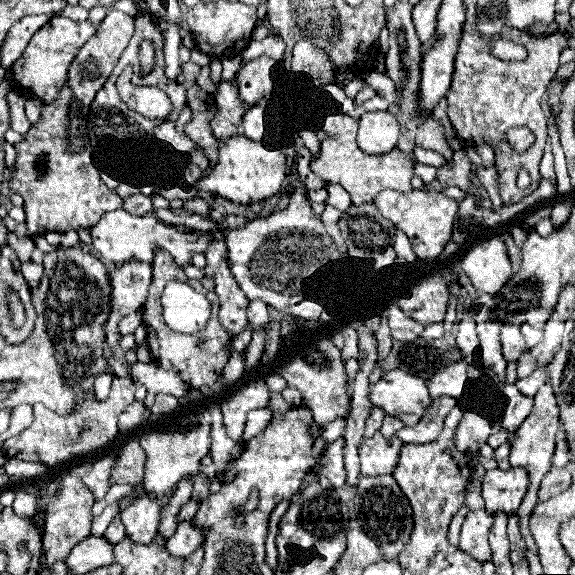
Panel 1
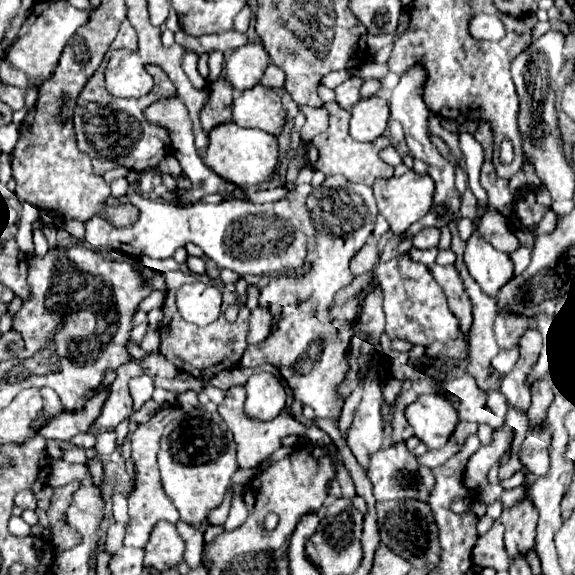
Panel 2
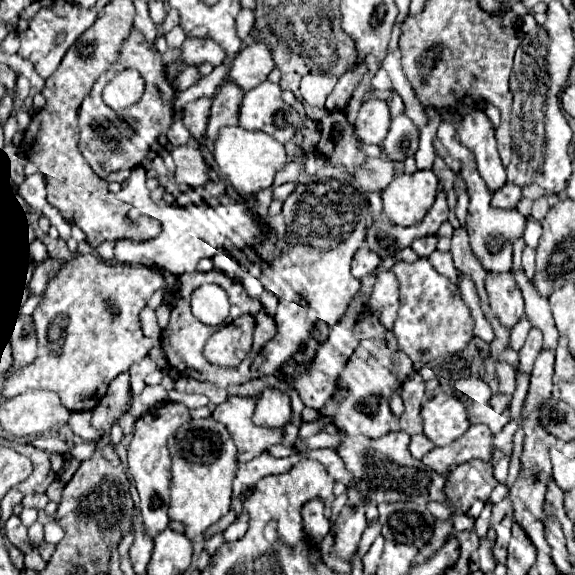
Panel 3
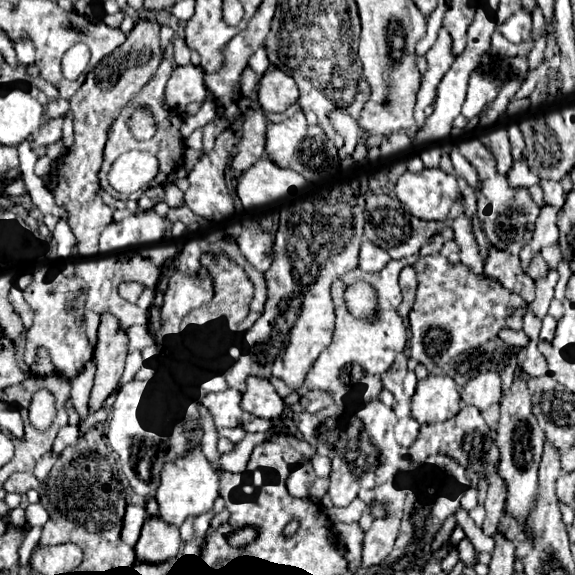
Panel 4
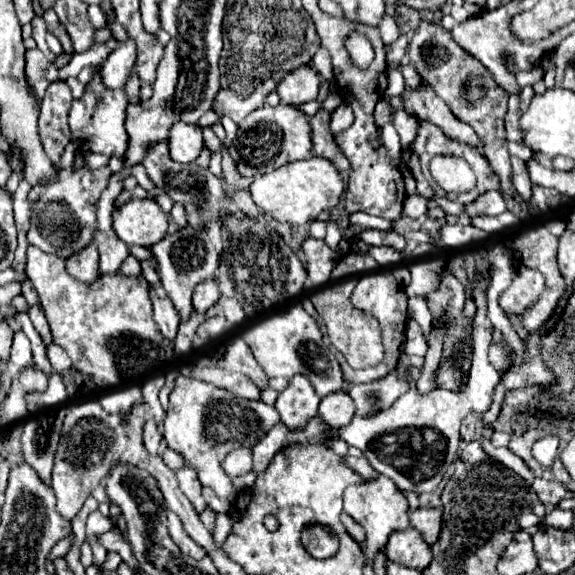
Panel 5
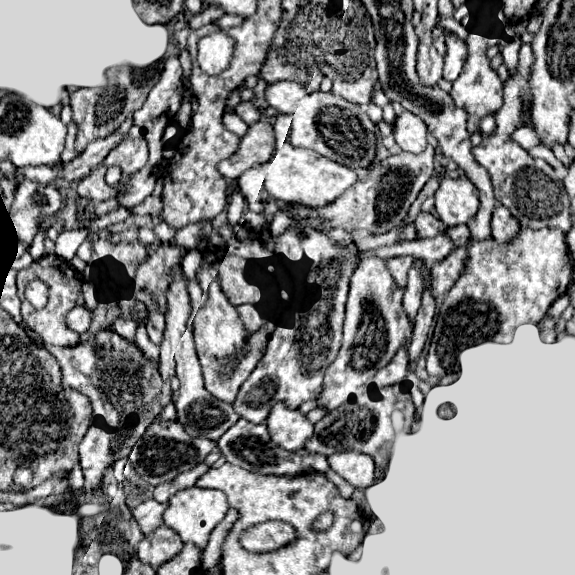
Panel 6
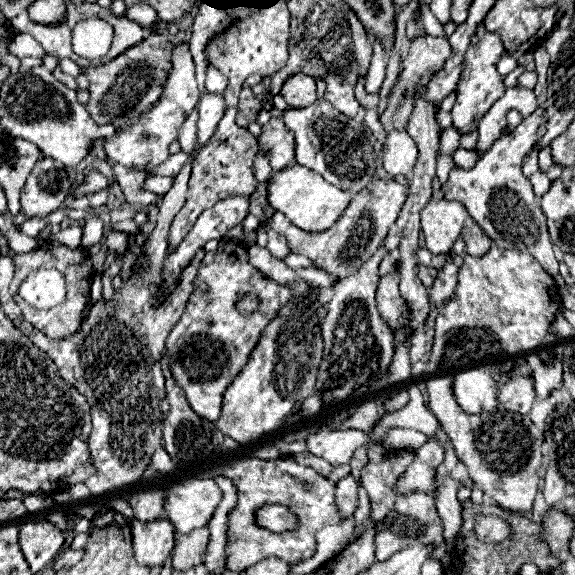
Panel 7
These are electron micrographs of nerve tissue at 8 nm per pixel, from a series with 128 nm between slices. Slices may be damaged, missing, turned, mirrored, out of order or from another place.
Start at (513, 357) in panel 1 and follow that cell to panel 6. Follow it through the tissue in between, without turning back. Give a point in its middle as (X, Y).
(505, 228)

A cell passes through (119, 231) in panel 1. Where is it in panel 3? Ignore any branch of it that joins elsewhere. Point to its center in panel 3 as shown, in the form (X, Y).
(233, 228)

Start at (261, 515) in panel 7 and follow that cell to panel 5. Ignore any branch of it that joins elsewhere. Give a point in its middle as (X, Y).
(320, 543)

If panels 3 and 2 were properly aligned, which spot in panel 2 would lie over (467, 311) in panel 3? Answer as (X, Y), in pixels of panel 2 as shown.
(469, 312)

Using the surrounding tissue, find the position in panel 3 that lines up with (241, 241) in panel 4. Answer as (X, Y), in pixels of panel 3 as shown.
(234, 254)

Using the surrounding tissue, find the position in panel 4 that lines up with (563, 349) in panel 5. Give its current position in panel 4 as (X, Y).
(3, 339)

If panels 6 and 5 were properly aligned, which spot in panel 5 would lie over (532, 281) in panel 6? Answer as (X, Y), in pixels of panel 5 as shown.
(61, 302)

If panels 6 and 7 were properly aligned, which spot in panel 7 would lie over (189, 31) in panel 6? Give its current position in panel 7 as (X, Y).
(200, 25)

